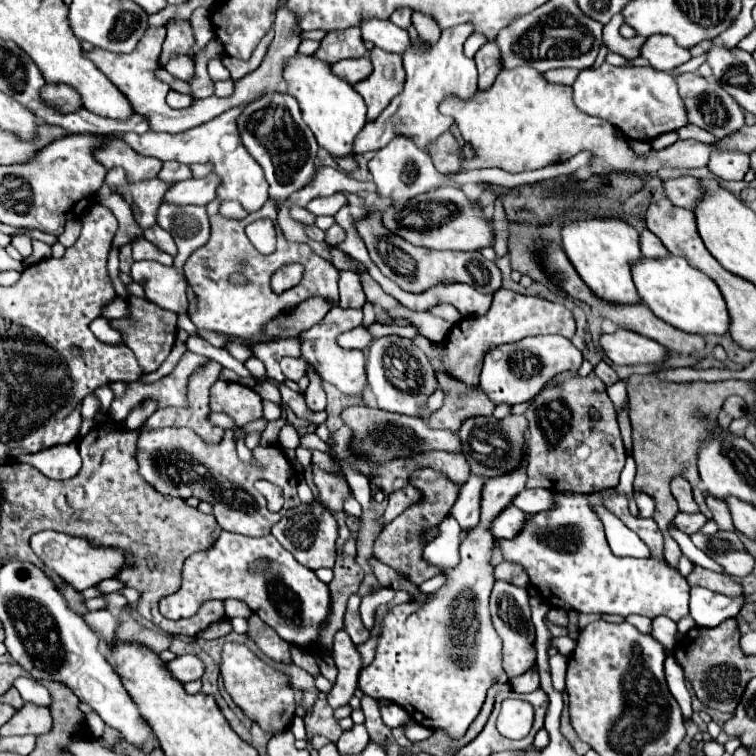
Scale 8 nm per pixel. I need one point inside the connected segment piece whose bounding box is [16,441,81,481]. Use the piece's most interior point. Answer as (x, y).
(62, 462)

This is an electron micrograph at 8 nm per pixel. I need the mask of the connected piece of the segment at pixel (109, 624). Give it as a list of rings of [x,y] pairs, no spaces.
[[[107,609],[103,611],[91,611],[85,615],[85,621],[91,625],[91,629],[95,629],[107,643],[115,641],[115,629],[119,625],[119,619],[113,617]]]

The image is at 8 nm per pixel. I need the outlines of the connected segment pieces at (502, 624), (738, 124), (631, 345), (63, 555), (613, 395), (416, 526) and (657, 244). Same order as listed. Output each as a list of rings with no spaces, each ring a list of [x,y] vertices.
[[[495,581],[491,591],[491,621],[503,641],[503,669],[509,679],[527,673],[535,665],[535,625],[531,621],[527,589],[519,589],[507,581]]]
[[[681,73],[677,77],[677,85],[679,85],[679,95],[685,101],[685,107],[687,107],[687,113],[689,113],[689,121],[693,125],[713,133],[717,139],[733,135],[745,125],[743,109],[717,83],[709,83],[707,79],[703,79],[703,77],[695,75],[695,73]]]
[[[617,329],[615,333],[603,333],[599,343],[603,353],[615,365],[645,365],[645,363],[661,363],[665,359],[663,345],[625,329]]]
[[[41,531],[31,537],[31,549],[35,555],[43,559],[47,567],[51,567],[55,573],[59,573],[69,585],[83,591],[87,587],[95,587],[105,579],[119,577],[119,573],[125,567],[125,551],[119,547],[97,547],[81,537],[63,535],[57,531]]]
[[[619,381],[619,383],[611,385],[611,387],[607,387],[607,395],[609,395],[609,399],[613,401],[615,409],[621,411],[621,409],[627,405],[627,389],[625,389],[625,381]]]
[[[431,467],[415,469],[415,473],[411,473],[411,485],[417,491],[421,491],[421,501],[417,501],[413,507],[405,509],[399,517],[395,517],[391,523],[385,525],[381,537],[375,541],[375,557],[379,561],[383,561],[385,565],[391,565],[395,571],[399,571],[399,575],[409,579],[411,583],[421,585],[423,581],[441,573],[439,567],[435,567],[423,559],[425,543],[421,541],[423,539],[421,533],[425,533],[427,529],[439,527],[439,523],[449,515],[453,503],[457,501],[461,485],[455,485],[449,477],[443,477],[441,473],[433,471]]]
[[[649,229],[641,231],[639,247],[641,247],[641,253],[645,257],[667,257],[669,255],[669,251],[663,247],[663,243]]]

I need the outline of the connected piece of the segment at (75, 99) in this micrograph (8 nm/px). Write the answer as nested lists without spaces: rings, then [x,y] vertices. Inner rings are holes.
[[[45,85],[41,89],[41,99],[47,105],[51,105],[63,113],[71,113],[71,111],[83,107],[79,93],[75,89],[71,89],[69,85]]]

